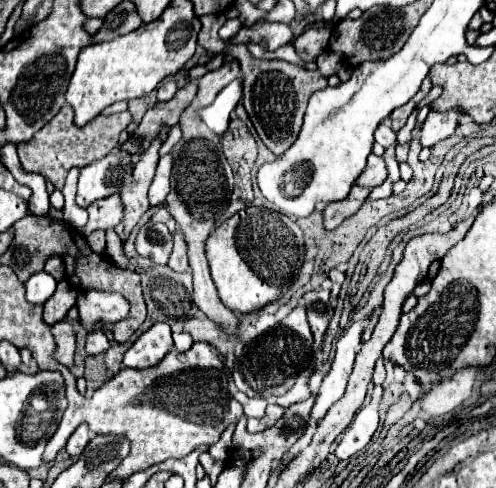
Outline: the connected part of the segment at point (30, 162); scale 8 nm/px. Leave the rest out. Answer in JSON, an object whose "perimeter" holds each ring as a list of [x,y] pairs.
{"perimeter":[[[64,105],[60,113],[48,121],[34,137],[32,141],[20,143],[18,145],[18,157],[20,165],[28,173],[40,173],[44,179],[48,179],[56,189],[64,187],[64,173],[68,173],[72,167],[86,167],[94,160],[98,160],[108,155],[116,145],[120,133],[128,127],[130,115],[128,111],[116,113],[116,115],[98,115],[84,127],[78,127],[74,123],[74,109],[70,105]]]}

